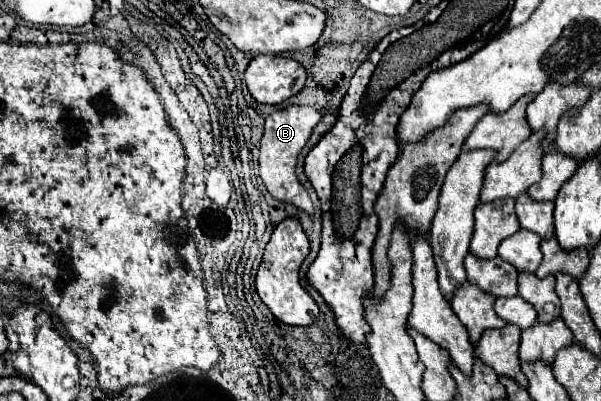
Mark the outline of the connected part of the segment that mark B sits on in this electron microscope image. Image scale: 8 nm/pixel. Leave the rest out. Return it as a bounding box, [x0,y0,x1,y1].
[259,106,323,212]

